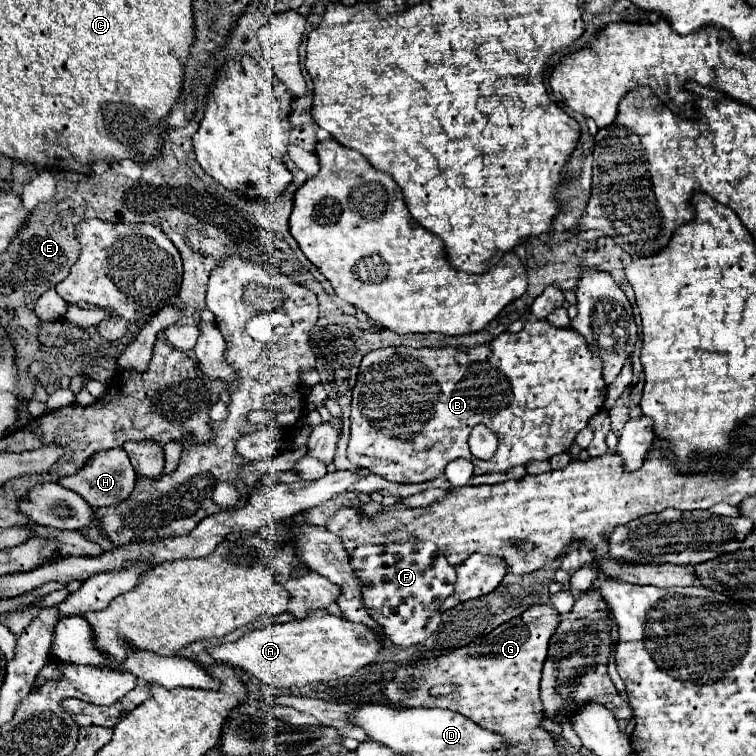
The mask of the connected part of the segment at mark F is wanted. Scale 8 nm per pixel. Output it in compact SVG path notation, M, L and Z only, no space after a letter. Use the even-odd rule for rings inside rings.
M432 544L358 546L352 556L354 574L362 582L362 596L370 616L384 628L392 644L402 648L430 638L440 624L440 606L452 594L456 572Z

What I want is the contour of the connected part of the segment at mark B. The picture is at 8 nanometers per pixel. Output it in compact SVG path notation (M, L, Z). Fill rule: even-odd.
M534 316L526 320L520 332L504 332L492 342L474 348L380 348L364 356L352 390L348 460L390 482L434 480L456 458L470 460L474 474L504 474L518 464L544 462L566 452L576 434L602 410L604 400L602 364L588 350L584 338L572 328L554 328ZM476 424L484 424L498 436L498 450L490 460L476 458L468 448L468 436Z

